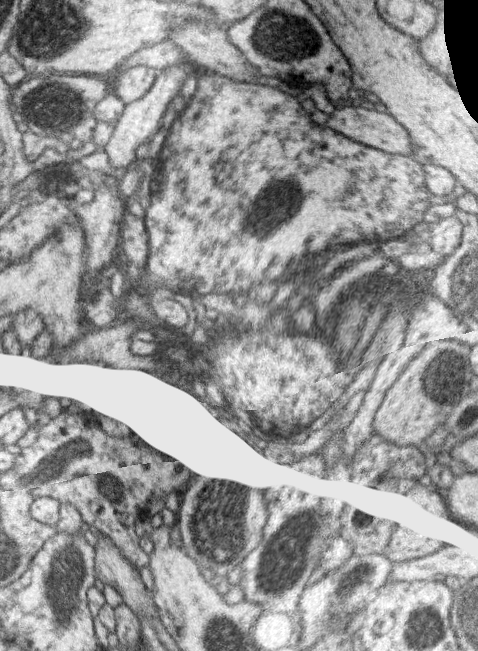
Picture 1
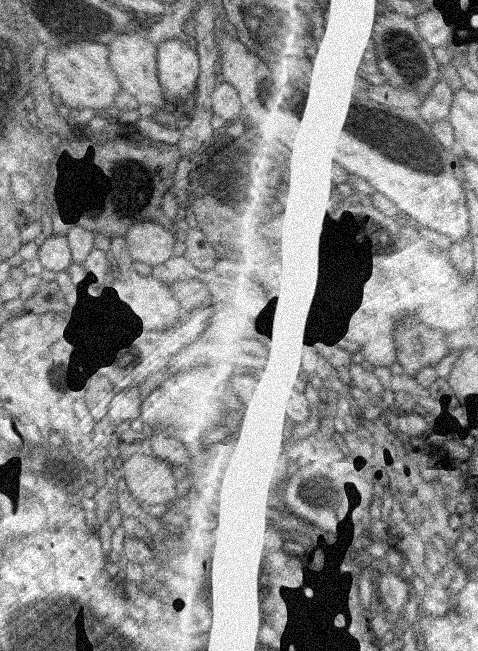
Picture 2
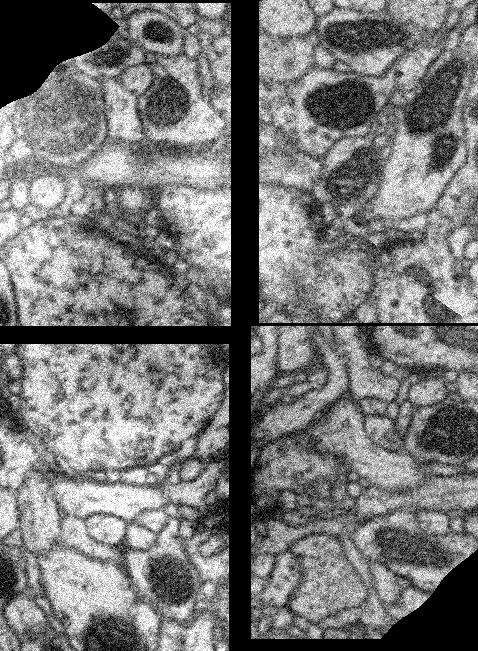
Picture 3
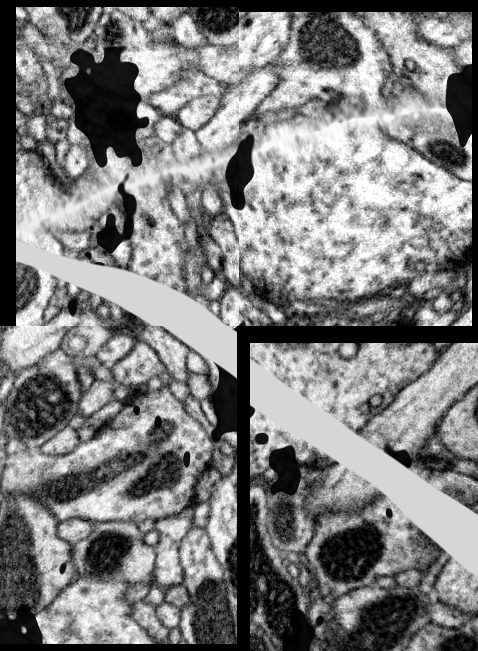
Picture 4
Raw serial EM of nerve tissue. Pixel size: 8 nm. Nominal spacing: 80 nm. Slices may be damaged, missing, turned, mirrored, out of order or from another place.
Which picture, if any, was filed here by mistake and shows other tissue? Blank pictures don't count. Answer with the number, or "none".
2

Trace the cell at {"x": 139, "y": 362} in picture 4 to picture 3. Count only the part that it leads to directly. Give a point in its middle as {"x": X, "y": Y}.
{"x": 365, "y": 380}

